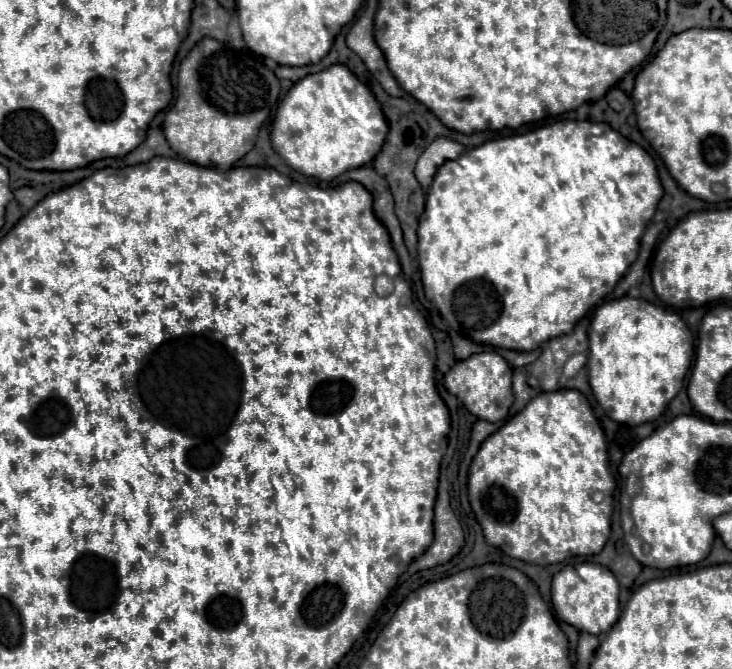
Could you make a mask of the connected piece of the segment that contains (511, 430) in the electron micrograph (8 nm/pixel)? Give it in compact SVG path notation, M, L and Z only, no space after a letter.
M578 390L540 392L522 412L488 436L468 470L470 506L484 530L486 542L504 554L546 566L570 556L598 554L610 536L614 478L608 468L604 432L592 414L586 396Z

